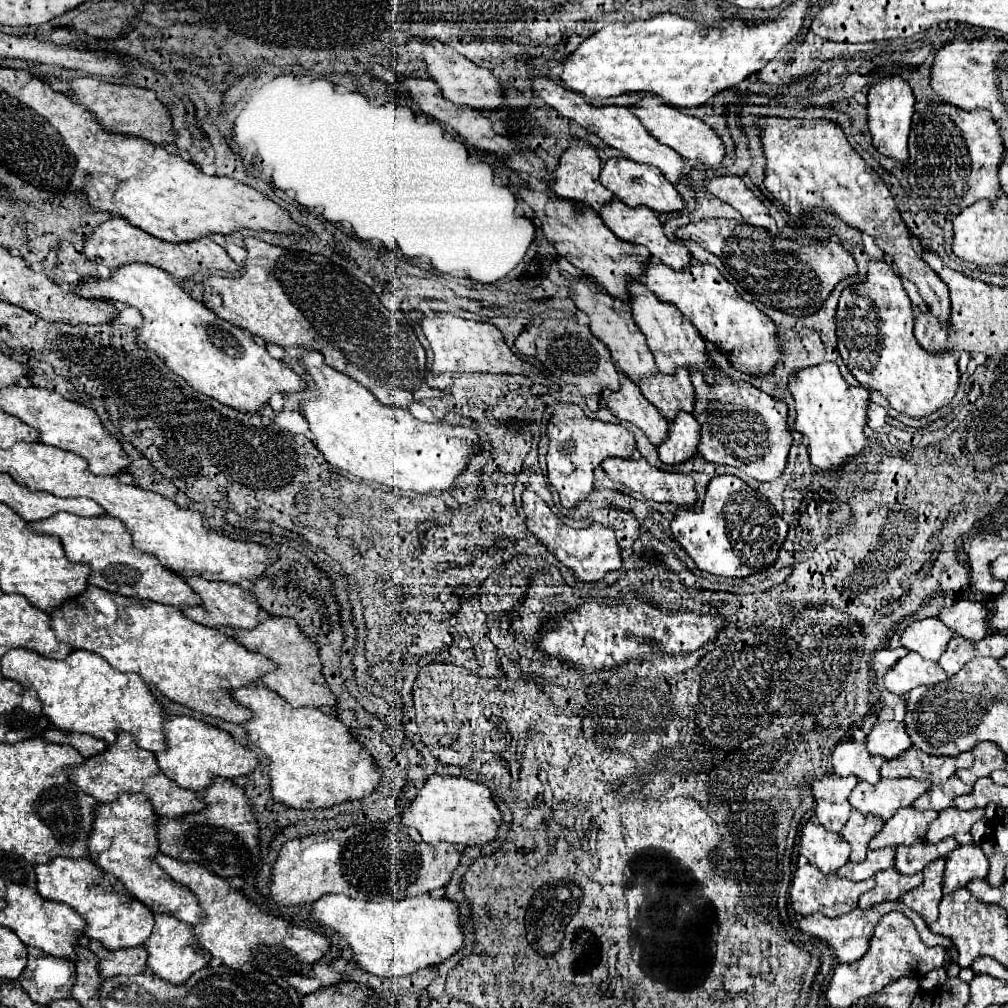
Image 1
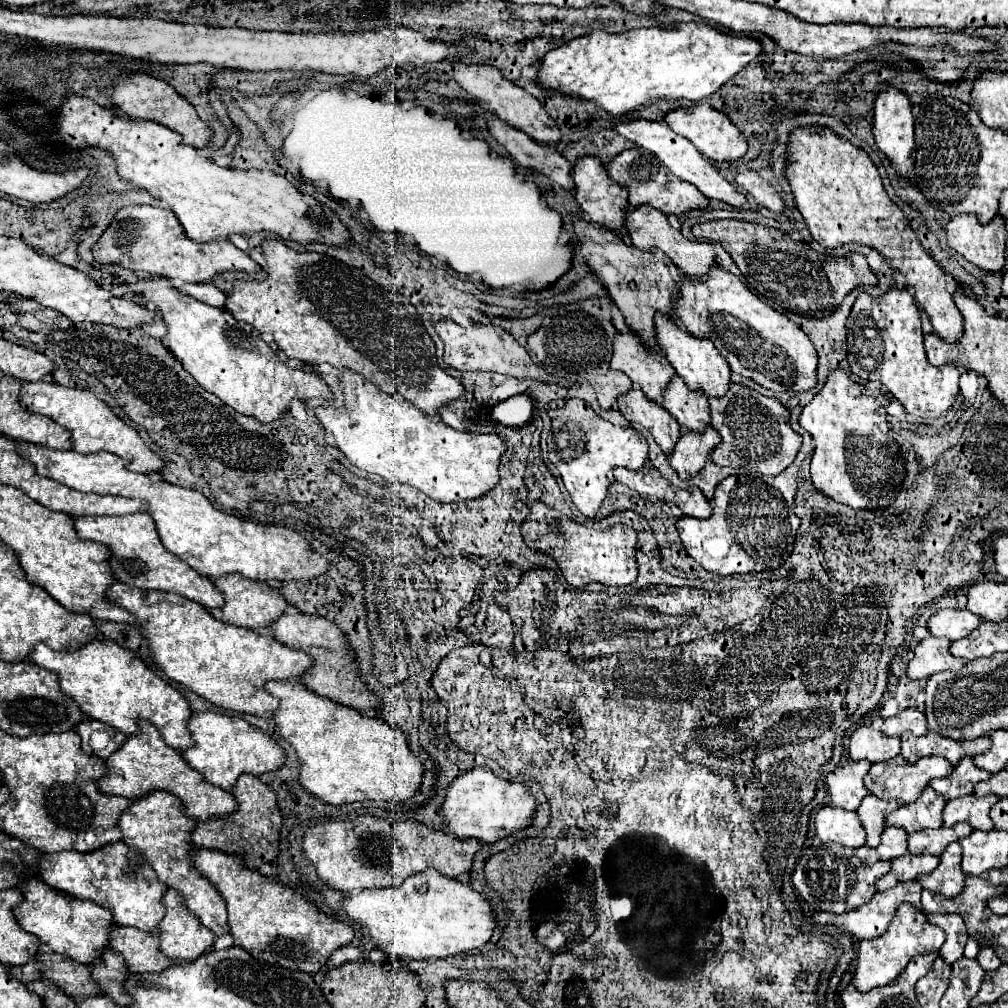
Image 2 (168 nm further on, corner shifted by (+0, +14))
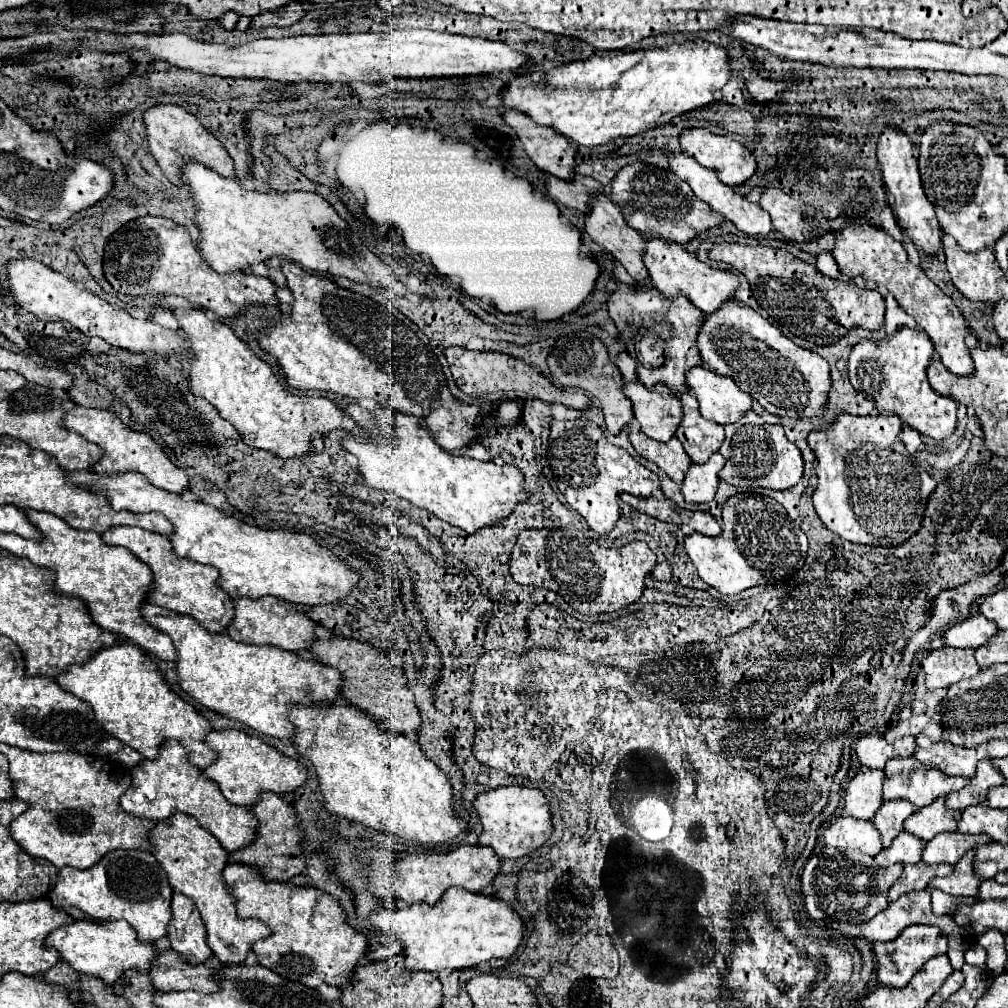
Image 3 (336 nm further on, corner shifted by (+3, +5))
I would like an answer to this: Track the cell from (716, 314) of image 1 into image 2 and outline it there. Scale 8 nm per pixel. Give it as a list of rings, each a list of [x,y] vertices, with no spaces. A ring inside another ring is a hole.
[[[711,268],[711,276],[707,280],[689,280],[683,276],[681,280],[681,296],[675,302],[677,318],[681,326],[697,338],[707,338],[715,344],[715,348],[727,358],[733,372],[751,378],[759,386],[765,386],[773,392],[807,392],[817,386],[817,364],[819,356],[811,340],[799,330],[795,322],[791,322],[785,314],[773,310],[771,306],[763,304],[755,294],[747,290],[747,286],[733,274],[725,272],[723,268]]]

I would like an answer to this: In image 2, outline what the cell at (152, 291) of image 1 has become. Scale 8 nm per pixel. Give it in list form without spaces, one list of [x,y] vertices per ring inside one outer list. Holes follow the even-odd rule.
[[[151,276],[149,280],[139,278],[137,282],[131,282],[131,286],[135,286],[143,298],[151,300],[159,308],[161,318],[167,324],[167,336],[161,340],[163,346],[175,354],[199,386],[215,394],[237,414],[253,416],[259,422],[269,424],[283,418],[291,406],[291,400],[333,400],[329,386],[321,378],[289,368],[277,352],[273,352],[259,336],[253,336],[239,326],[237,320],[225,310],[181,294],[167,278],[161,276]]]

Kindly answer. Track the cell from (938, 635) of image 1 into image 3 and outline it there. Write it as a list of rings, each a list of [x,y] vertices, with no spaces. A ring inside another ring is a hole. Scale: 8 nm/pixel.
[[[972,615],[968,619],[964,619],[962,623],[952,625],[946,633],[944,633],[944,643],[948,647],[980,647],[984,645],[992,635],[998,633],[998,627],[994,621],[988,621],[982,615]]]

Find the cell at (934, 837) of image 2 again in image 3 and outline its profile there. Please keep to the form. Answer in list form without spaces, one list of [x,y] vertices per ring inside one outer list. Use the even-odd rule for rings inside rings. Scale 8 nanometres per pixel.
[[[952,831],[952,833],[940,833],[938,837],[934,837],[932,841],[926,843],[924,853],[922,853],[922,861],[928,865],[936,865],[936,863],[950,863],[954,865],[968,849],[972,849],[974,845],[982,845],[982,843],[990,843],[992,839],[986,835],[964,835],[960,831]]]

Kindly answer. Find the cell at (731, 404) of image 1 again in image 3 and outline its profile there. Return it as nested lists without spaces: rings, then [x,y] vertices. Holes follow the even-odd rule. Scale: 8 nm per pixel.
[[[754,411],[744,413],[736,425],[724,425],[726,439],[720,447],[720,453],[726,459],[724,469],[720,471],[720,479],[734,487],[766,487],[784,491],[794,487],[802,477],[802,455],[800,449],[790,443],[780,425],[766,423]]]

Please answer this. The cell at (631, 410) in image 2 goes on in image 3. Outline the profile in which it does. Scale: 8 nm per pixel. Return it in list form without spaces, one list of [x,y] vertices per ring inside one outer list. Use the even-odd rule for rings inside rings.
[[[630,429],[628,435],[630,435],[630,443],[642,457],[656,463],[674,483],[678,485],[682,483],[684,473],[692,461],[686,455],[684,447],[680,445],[678,437],[672,437],[672,441],[662,443],[662,441],[652,441],[650,437],[644,437],[644,433],[634,429]]]

